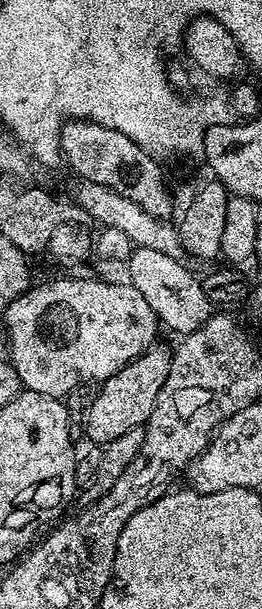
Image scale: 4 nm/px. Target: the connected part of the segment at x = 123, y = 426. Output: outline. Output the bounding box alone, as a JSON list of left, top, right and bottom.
[83,346,173,444]

